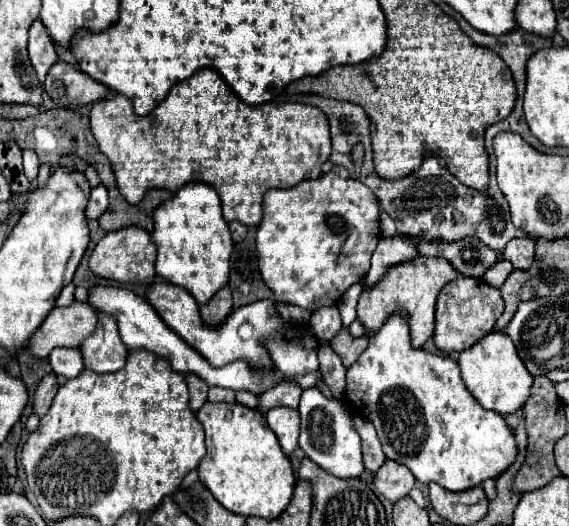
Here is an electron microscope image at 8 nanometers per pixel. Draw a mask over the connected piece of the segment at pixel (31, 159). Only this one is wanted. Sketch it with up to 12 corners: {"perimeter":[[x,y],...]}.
{"perimeter":[[23,151],[23,169],[29,181],[37,179],[39,159],[33,151]]}

